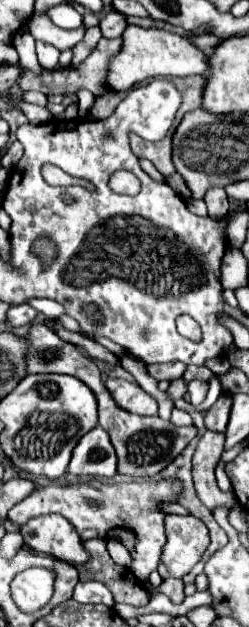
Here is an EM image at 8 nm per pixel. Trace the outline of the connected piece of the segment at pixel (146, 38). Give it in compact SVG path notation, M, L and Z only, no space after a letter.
M127 26L121 38L123 38L123 46L119 54L109 60L109 74L107 74L109 90L125 92L135 82L141 82L147 78L193 76L193 74L205 74L207 70L207 56L179 34L171 34L167 30L157 30L157 28Z

